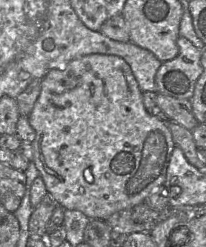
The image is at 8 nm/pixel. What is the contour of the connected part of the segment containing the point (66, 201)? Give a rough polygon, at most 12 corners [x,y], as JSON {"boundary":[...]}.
{"boundary":[[128,63],[50,70],[28,115],[48,194],[90,219],[164,185],[175,143]]}

